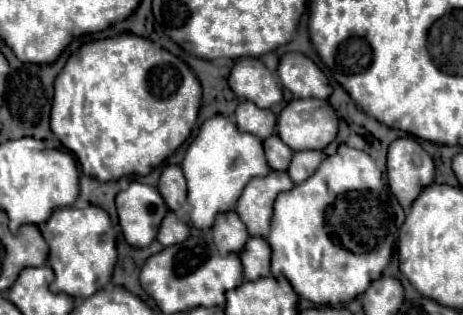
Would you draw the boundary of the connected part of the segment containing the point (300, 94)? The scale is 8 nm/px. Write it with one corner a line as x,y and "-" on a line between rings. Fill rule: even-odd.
288,52
280,58
276,70
284,88
288,88
296,98
322,98
328,100
332,86
326,74
304,54

